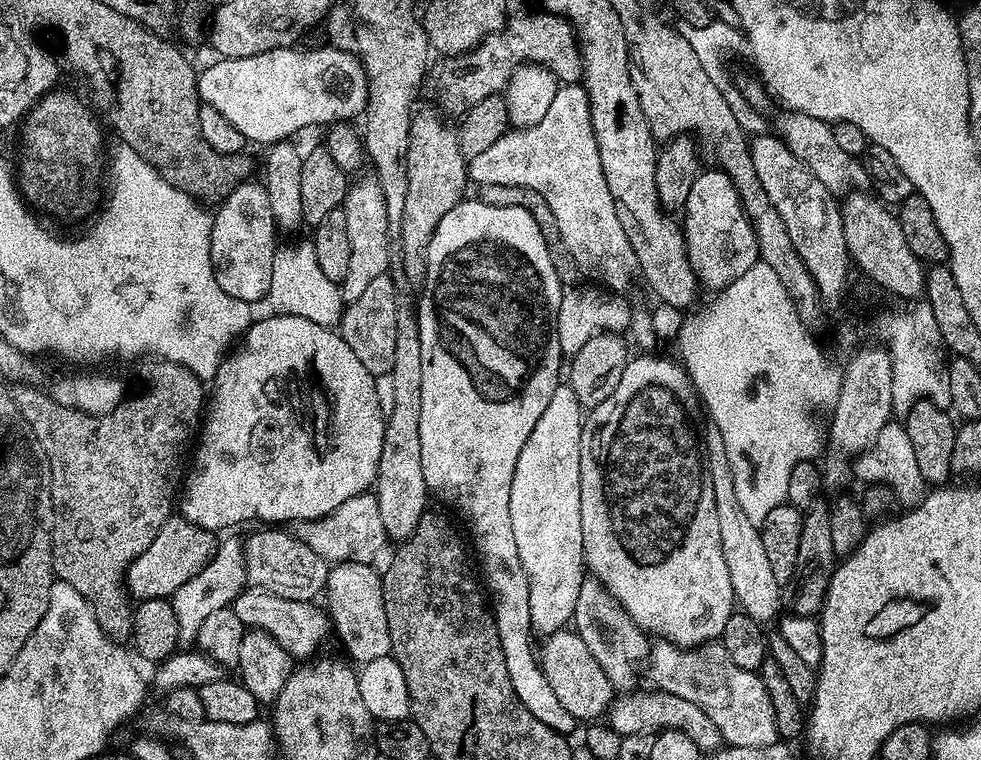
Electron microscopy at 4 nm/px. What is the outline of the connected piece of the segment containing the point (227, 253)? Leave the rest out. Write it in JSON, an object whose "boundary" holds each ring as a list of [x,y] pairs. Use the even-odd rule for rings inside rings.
{"boundary":[[[246,180],[219,205],[212,222],[211,254],[218,284],[232,297],[249,304],[264,300],[273,281],[278,225],[273,218],[271,193],[265,185]]]}

